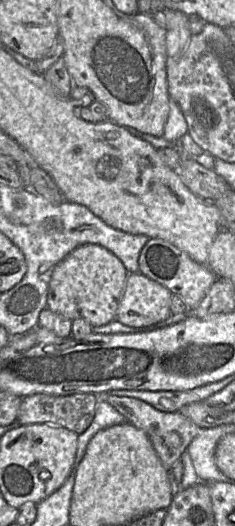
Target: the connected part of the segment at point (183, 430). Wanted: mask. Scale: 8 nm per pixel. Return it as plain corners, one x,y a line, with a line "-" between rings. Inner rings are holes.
102,395
100,399
105,400
123,415
127,423
145,432
162,464
170,471
202,429
179,412
161,412
135,398

